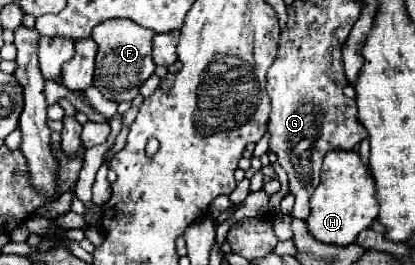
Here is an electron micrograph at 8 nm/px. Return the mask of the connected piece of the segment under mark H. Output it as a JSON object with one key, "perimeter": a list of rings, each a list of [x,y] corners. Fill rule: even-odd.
{"perimeter":[[[329,151],[323,169],[321,169],[321,183],[313,191],[309,199],[311,213],[305,219],[307,231],[321,243],[347,247],[355,243],[357,235],[371,227],[377,219],[379,203],[375,197],[375,181],[369,169],[363,165],[357,151]]]}

